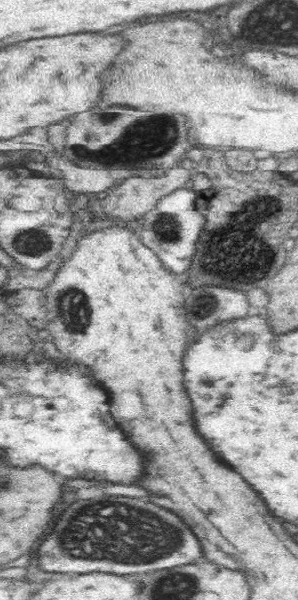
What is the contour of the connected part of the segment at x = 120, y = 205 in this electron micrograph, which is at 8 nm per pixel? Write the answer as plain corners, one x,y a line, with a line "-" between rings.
173,166
165,175
137,175
125,177
117,181
115,185
108,188
107,191
99,197
97,201
97,217
107,217
110,220
133,221
139,220
143,215
152,210
164,195
171,193
179,188
185,188
185,183
192,178
189,169

